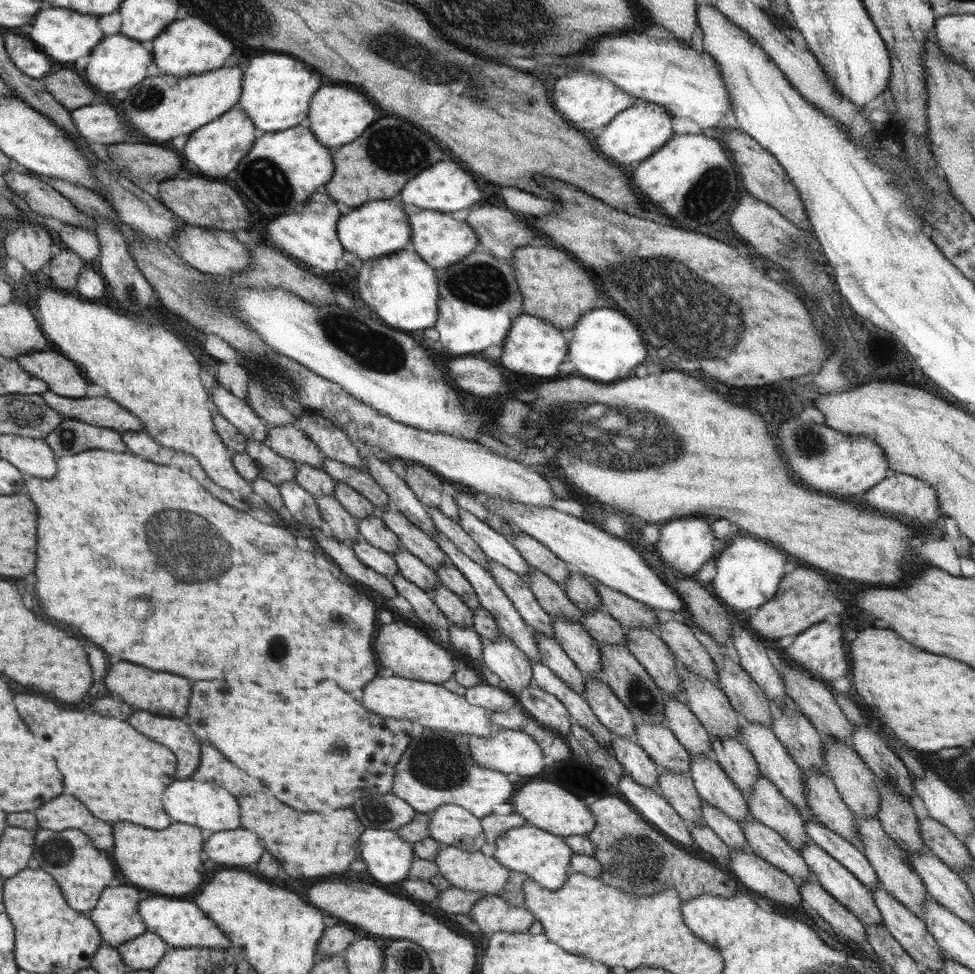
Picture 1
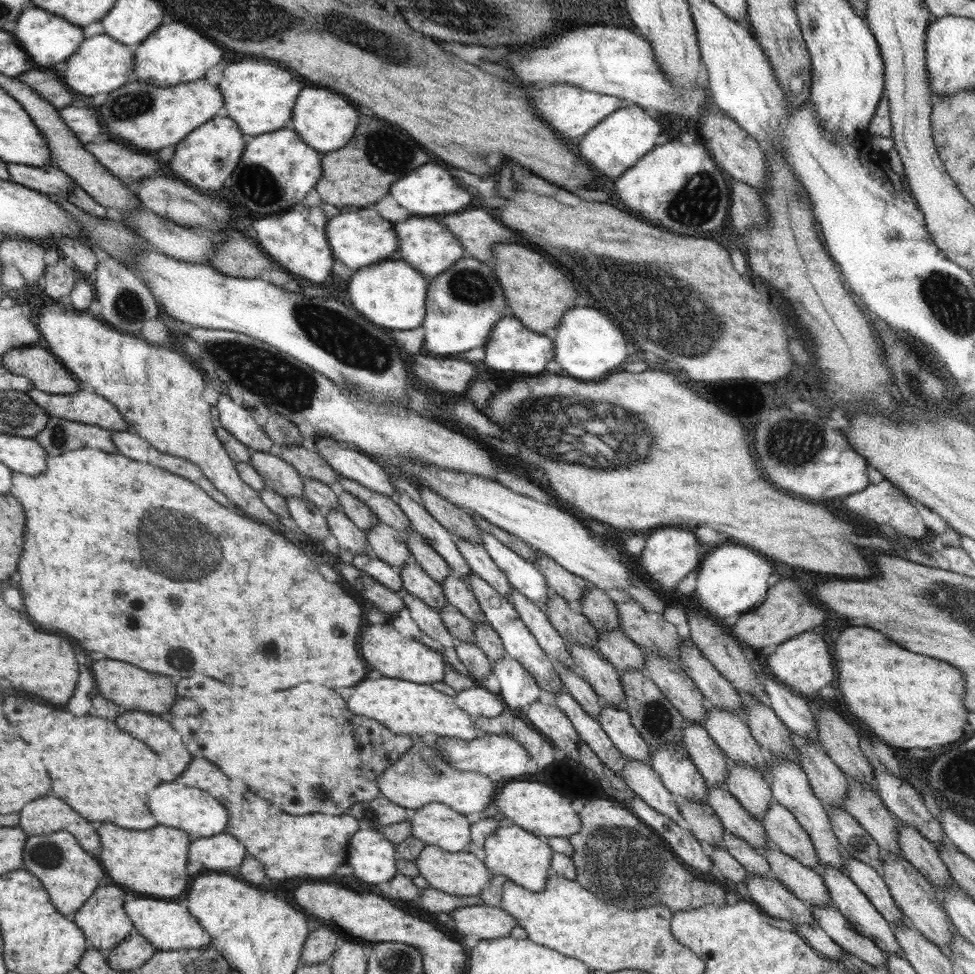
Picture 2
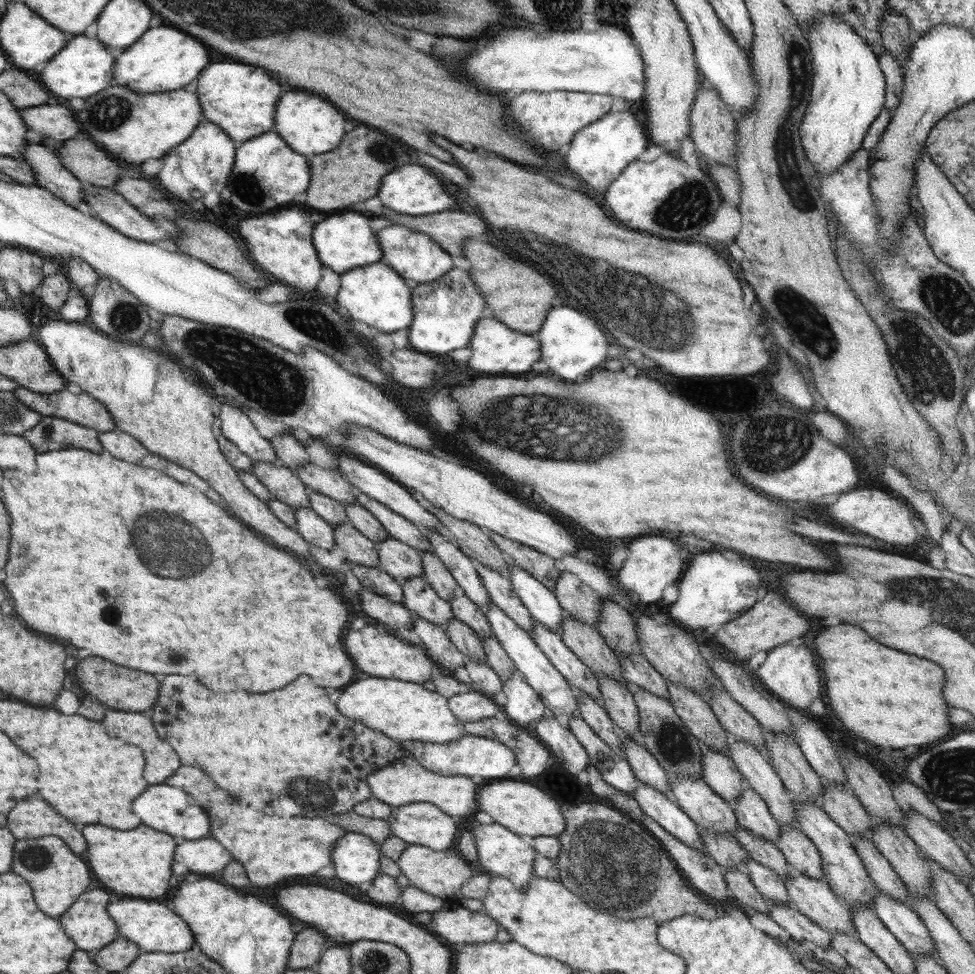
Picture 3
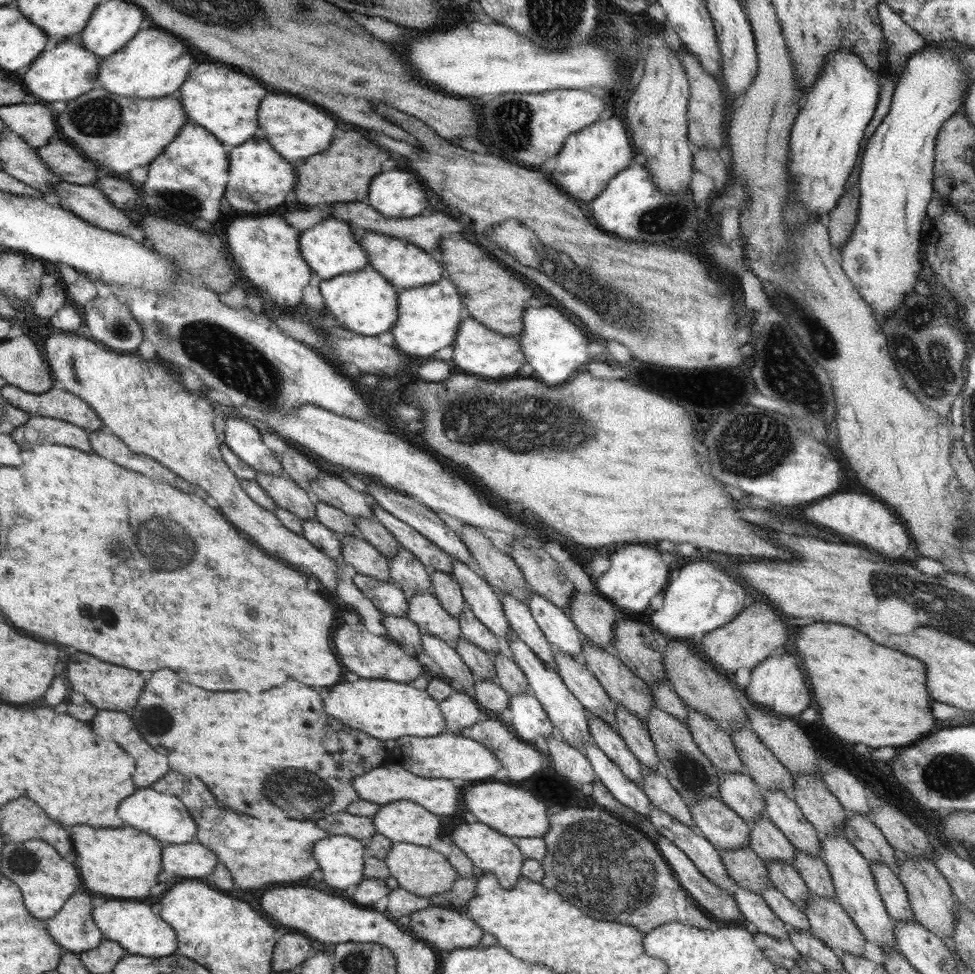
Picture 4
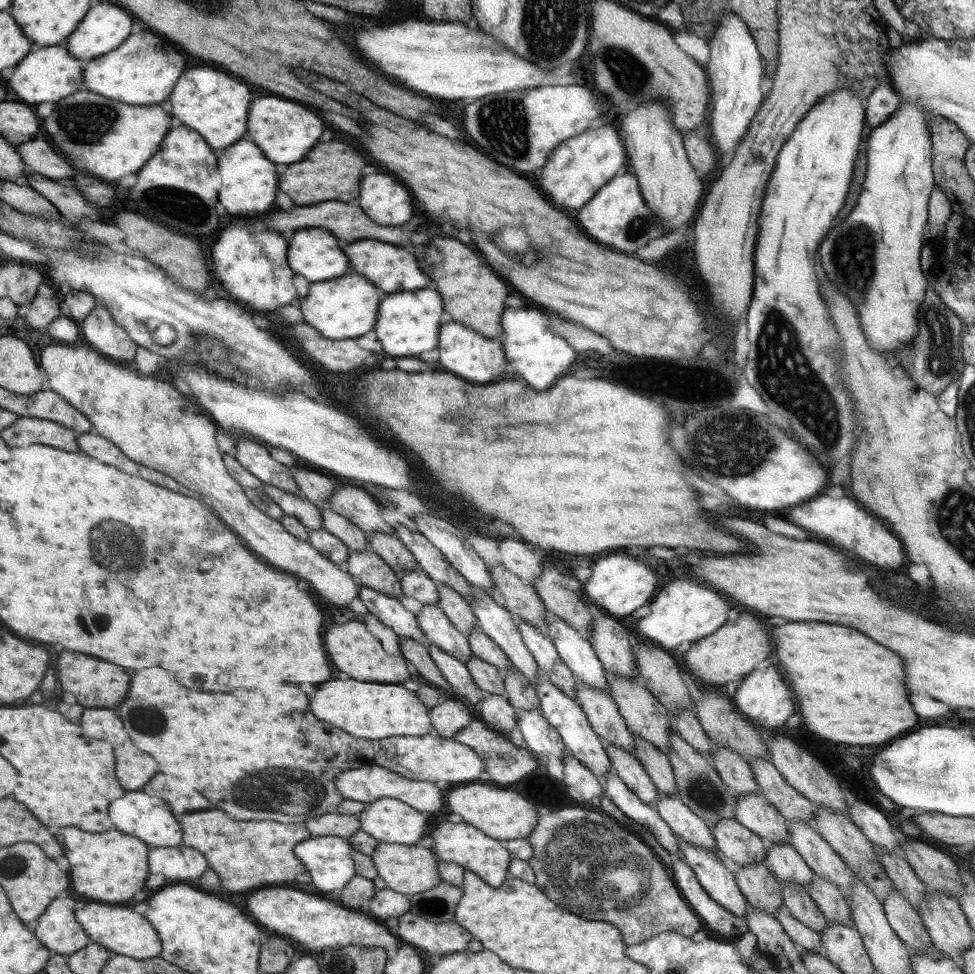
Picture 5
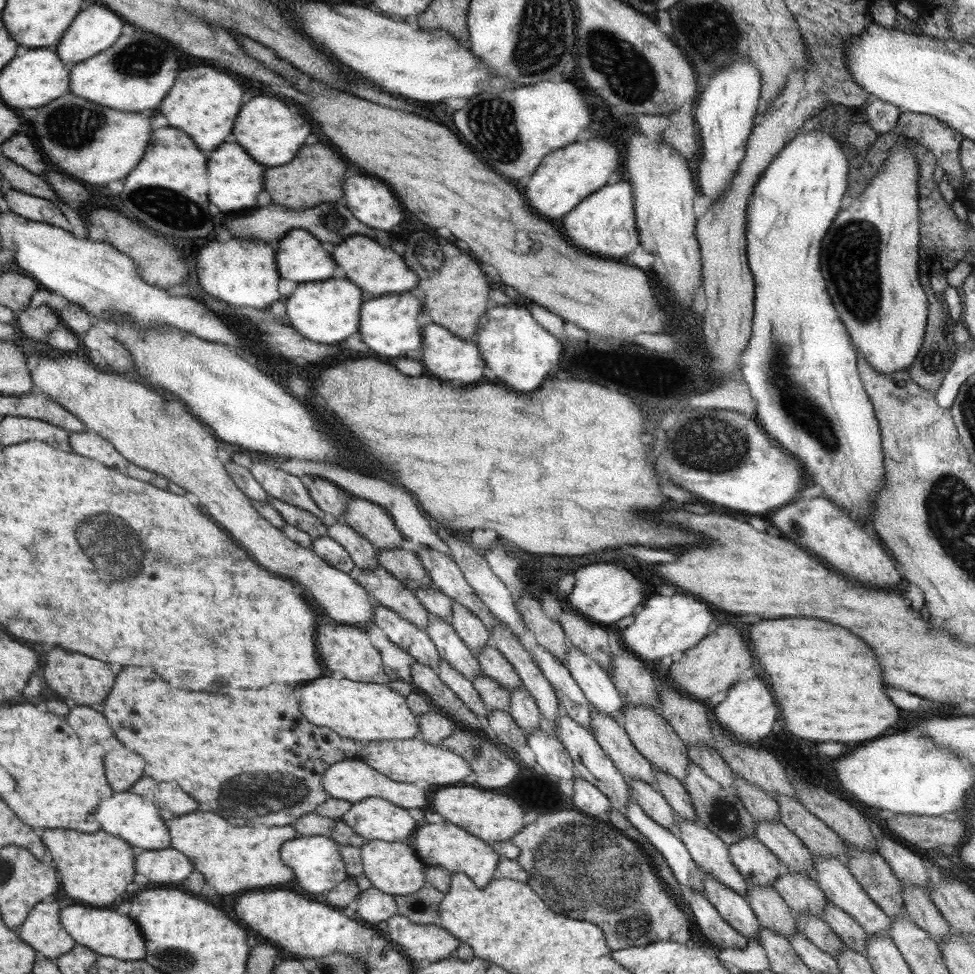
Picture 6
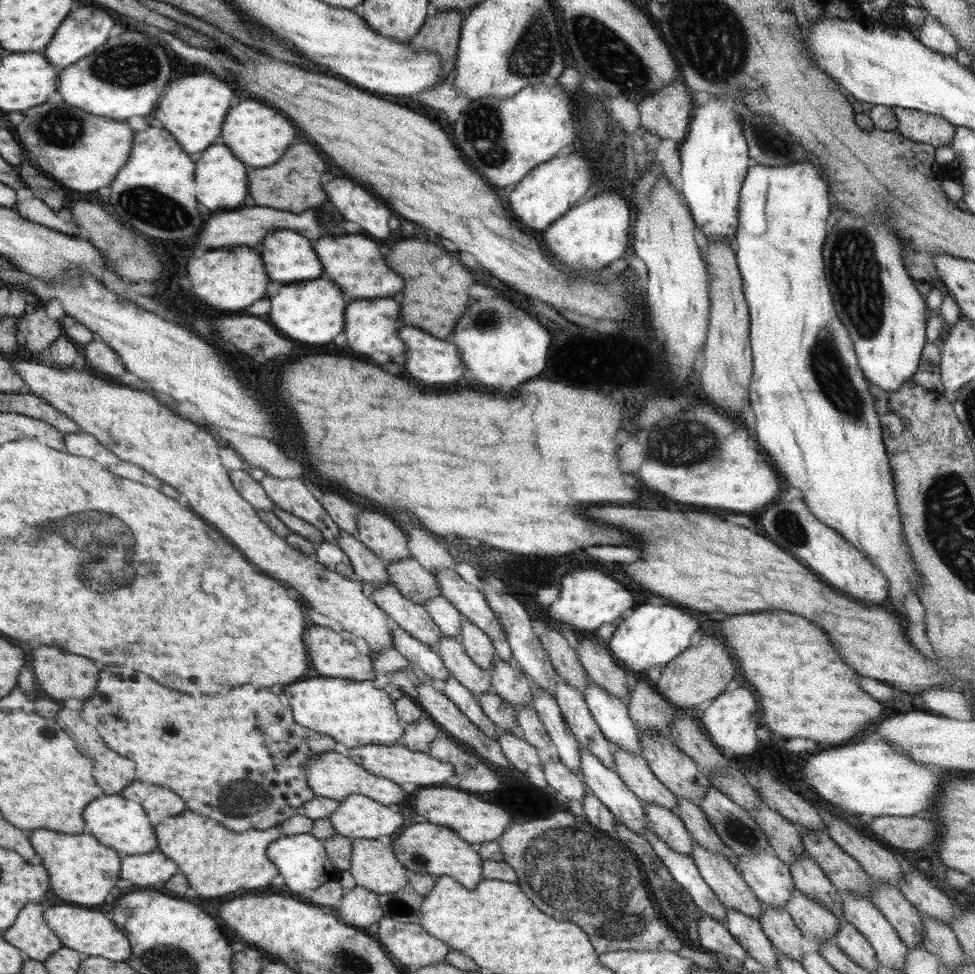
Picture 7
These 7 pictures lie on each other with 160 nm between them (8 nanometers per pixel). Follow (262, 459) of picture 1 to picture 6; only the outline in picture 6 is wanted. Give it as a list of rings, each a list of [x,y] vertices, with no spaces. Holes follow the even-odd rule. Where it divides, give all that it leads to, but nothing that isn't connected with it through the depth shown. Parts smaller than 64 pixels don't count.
[[[269,496],[266,501],[276,508],[288,524],[307,532],[313,539],[327,536],[327,526],[312,513],[304,511],[304,508],[298,508],[294,504],[288,504],[287,501],[278,500],[273,496]]]

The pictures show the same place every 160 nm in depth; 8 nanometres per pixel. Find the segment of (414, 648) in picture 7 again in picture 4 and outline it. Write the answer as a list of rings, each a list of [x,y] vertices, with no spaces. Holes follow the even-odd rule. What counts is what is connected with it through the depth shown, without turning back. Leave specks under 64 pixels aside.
[[[356,573],[352,575],[354,584],[367,596],[376,608],[388,616],[407,616],[409,602],[398,585],[393,582],[376,580]]]

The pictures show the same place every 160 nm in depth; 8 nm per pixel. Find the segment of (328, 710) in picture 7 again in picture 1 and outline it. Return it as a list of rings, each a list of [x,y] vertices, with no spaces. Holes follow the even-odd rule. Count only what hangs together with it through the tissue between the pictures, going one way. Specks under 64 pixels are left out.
[[[390,676],[376,678],[368,688],[364,688],[362,696],[364,704],[372,713],[395,720],[410,720],[429,730],[444,730],[457,734],[473,735],[479,738],[489,738],[496,731],[488,710],[468,704],[464,695],[458,695],[439,684],[410,680],[407,677]]]

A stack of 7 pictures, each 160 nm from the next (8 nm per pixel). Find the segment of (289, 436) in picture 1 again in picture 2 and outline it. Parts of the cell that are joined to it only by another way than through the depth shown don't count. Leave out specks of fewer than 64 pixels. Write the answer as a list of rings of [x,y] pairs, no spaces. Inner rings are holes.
[[[303,445],[281,447],[282,458],[298,469],[303,478],[313,478],[328,485],[339,481],[339,473],[320,456],[319,452],[311,452],[311,449],[304,448]]]

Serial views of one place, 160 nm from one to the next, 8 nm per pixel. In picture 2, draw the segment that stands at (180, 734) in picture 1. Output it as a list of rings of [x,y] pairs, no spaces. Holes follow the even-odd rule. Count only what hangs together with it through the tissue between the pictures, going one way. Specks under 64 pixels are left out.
[[[125,710],[116,718],[116,725],[132,736],[140,736],[140,741],[154,749],[159,756],[157,773],[162,782],[172,782],[187,771],[192,756],[182,744],[182,736],[165,716]]]

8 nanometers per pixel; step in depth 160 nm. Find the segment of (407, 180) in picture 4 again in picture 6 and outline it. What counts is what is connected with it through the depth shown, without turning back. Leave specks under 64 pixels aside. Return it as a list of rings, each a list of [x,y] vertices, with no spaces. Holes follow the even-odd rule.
[[[352,176],[344,180],[344,188],[348,188],[348,196],[344,196],[346,206],[362,224],[378,230],[392,230],[404,220],[404,210],[386,184],[364,176]]]

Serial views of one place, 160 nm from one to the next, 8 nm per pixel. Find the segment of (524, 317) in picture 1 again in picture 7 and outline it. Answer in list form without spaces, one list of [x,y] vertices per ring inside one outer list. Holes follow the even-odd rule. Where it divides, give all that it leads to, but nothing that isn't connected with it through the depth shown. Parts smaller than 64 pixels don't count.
[[[403,325],[400,328],[400,337],[404,344],[407,344],[406,363],[398,370],[402,375],[411,380],[418,380],[422,384],[441,385],[456,382],[464,377],[467,366],[464,366],[462,353],[459,352],[458,345],[447,339],[436,337],[430,332],[424,332],[422,328],[412,325]]]

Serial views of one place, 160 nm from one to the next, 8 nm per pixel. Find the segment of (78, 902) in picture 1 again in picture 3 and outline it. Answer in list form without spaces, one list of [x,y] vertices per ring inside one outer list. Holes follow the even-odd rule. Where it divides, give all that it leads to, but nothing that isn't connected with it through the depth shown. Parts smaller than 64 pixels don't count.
[[[58,836],[18,840],[11,871],[31,884],[38,907],[48,916],[58,918],[72,908],[84,891],[97,885],[90,865],[72,853],[71,846]]]

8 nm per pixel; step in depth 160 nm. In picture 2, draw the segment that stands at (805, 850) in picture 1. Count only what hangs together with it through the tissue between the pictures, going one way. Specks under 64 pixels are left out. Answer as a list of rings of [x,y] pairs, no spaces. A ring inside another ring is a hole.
[[[823,864],[824,869],[824,882],[828,887],[831,902],[837,908],[862,936],[871,938],[880,950],[889,952],[890,954],[899,954],[903,956],[898,939],[895,937],[895,932],[891,928],[891,924],[880,914],[872,903],[867,899],[867,896],[844,874],[842,870],[832,868],[827,864]]]

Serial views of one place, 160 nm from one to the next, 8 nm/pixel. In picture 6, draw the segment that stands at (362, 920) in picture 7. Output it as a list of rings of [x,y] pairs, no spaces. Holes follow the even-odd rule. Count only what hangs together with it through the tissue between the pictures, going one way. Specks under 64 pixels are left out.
[[[370,887],[363,890],[357,898],[356,914],[365,922],[376,925],[397,914],[393,895]]]

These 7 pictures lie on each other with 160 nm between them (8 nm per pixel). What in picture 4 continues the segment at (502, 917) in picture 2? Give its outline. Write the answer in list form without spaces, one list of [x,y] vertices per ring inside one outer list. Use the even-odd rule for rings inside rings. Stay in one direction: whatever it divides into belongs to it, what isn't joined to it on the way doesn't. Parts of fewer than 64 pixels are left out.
[[[432,905],[409,915],[409,925],[416,936],[440,950],[480,947],[484,934],[483,928],[461,910]]]

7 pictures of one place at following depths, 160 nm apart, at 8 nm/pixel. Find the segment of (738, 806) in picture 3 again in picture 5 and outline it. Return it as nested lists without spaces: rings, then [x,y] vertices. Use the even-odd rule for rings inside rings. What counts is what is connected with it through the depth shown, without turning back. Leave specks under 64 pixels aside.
[[[788,843],[768,846],[764,864],[781,884],[794,883],[807,888],[815,875],[805,860]]]

